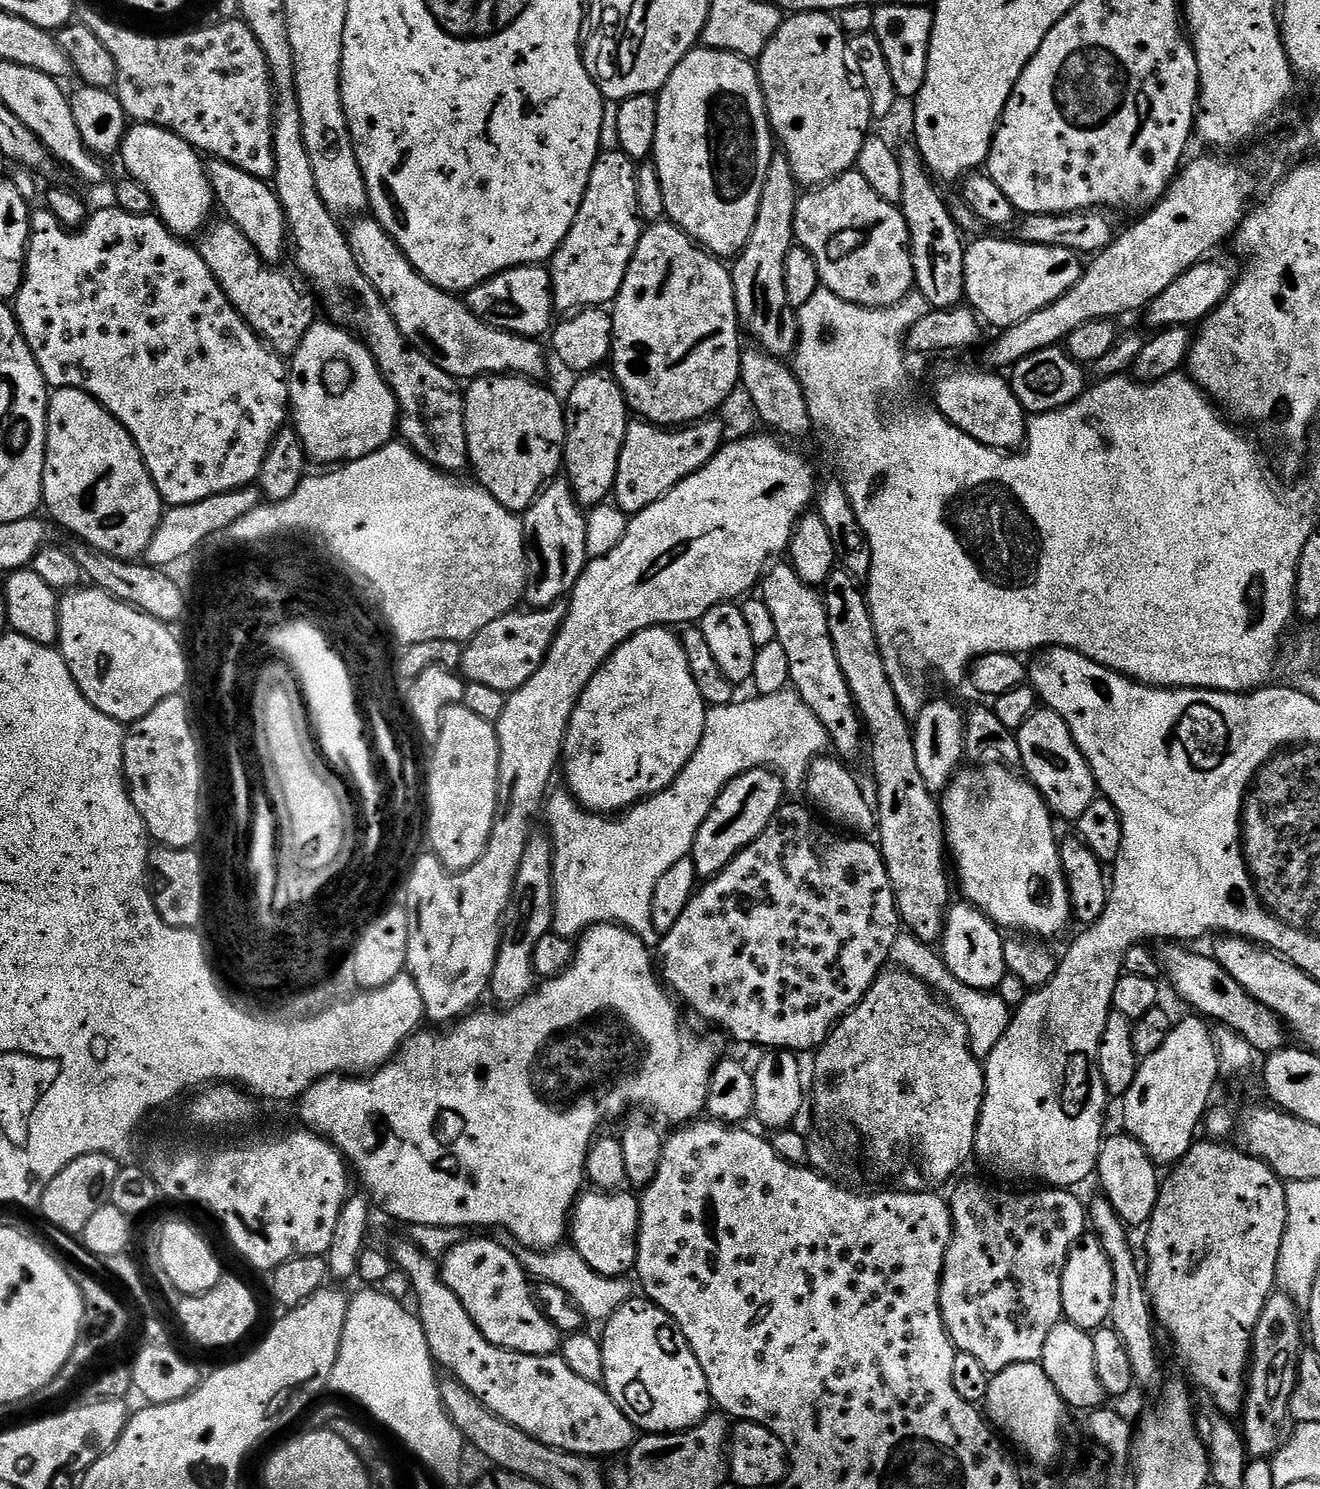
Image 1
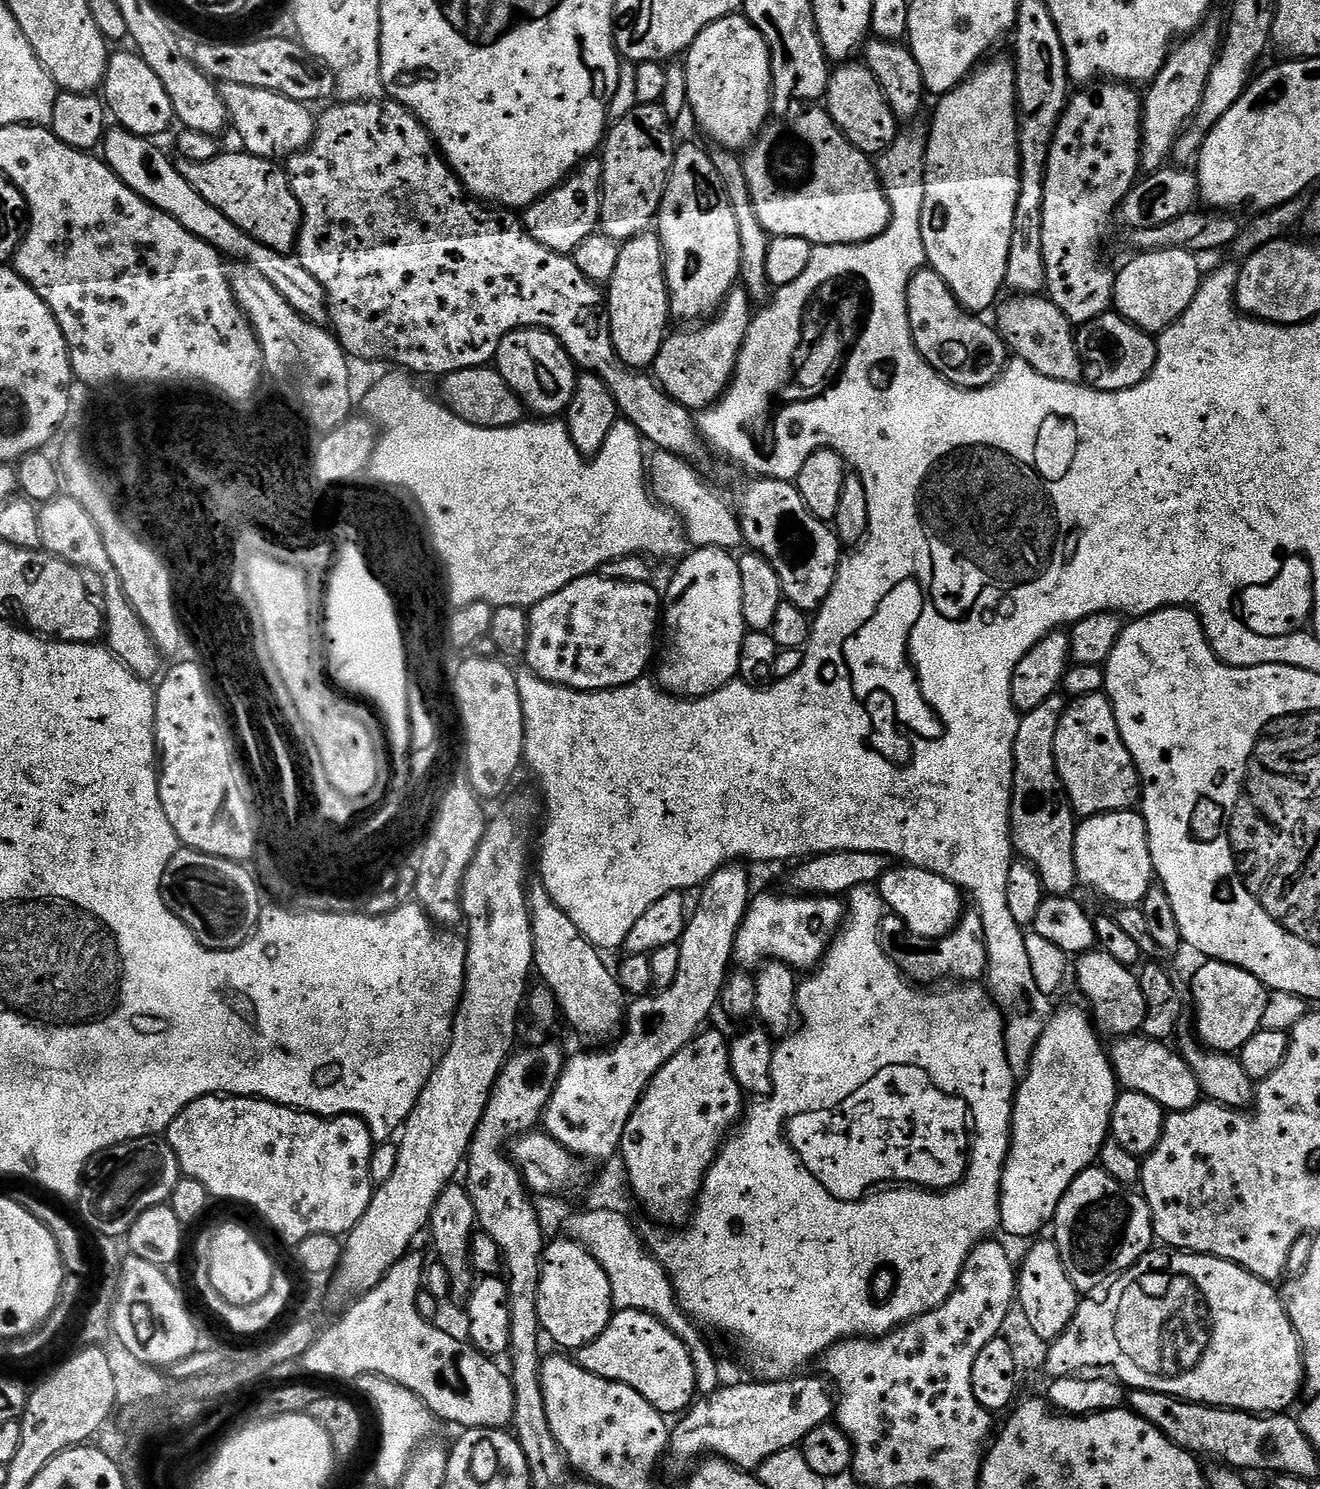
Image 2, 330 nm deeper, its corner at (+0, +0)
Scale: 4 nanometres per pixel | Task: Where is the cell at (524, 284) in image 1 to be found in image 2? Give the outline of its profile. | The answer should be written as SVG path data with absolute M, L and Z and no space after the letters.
M589 158L576 171L571 172L556 188L529 204L522 212L524 229L542 246L555 252L571 254L586 238L597 231L604 197L604 162L600 158Z

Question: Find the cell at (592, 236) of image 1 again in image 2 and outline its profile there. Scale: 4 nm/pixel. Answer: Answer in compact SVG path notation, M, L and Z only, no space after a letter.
M663 103L637 104L630 114L607 129L602 144L604 197L598 228L611 240L623 242L641 236L653 227L656 213L660 210L678 147L664 107Z

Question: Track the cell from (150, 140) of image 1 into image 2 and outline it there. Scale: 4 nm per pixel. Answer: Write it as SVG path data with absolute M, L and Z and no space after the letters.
M113 51L108 58L108 70L104 75L102 99L111 115L121 125L123 131L134 136L159 138L176 120L176 111L170 102L170 94L166 94L166 86L162 86L162 78L146 66L140 53Z

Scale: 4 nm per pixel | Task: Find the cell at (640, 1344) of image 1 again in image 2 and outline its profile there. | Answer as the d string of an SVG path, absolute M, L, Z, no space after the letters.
M617 1311L604 1333L585 1348L579 1349L574 1360L590 1374L638 1390L638 1394L642 1394L650 1406L665 1414L687 1412L698 1396L694 1362L686 1346L648 1312Z

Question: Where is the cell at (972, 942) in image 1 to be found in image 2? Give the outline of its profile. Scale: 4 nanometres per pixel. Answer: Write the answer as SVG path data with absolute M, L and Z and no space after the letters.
M889 867L878 881L878 891L887 911L900 919L912 935L921 936L923 940L941 940L943 936L950 936L966 908L961 889L925 868Z

